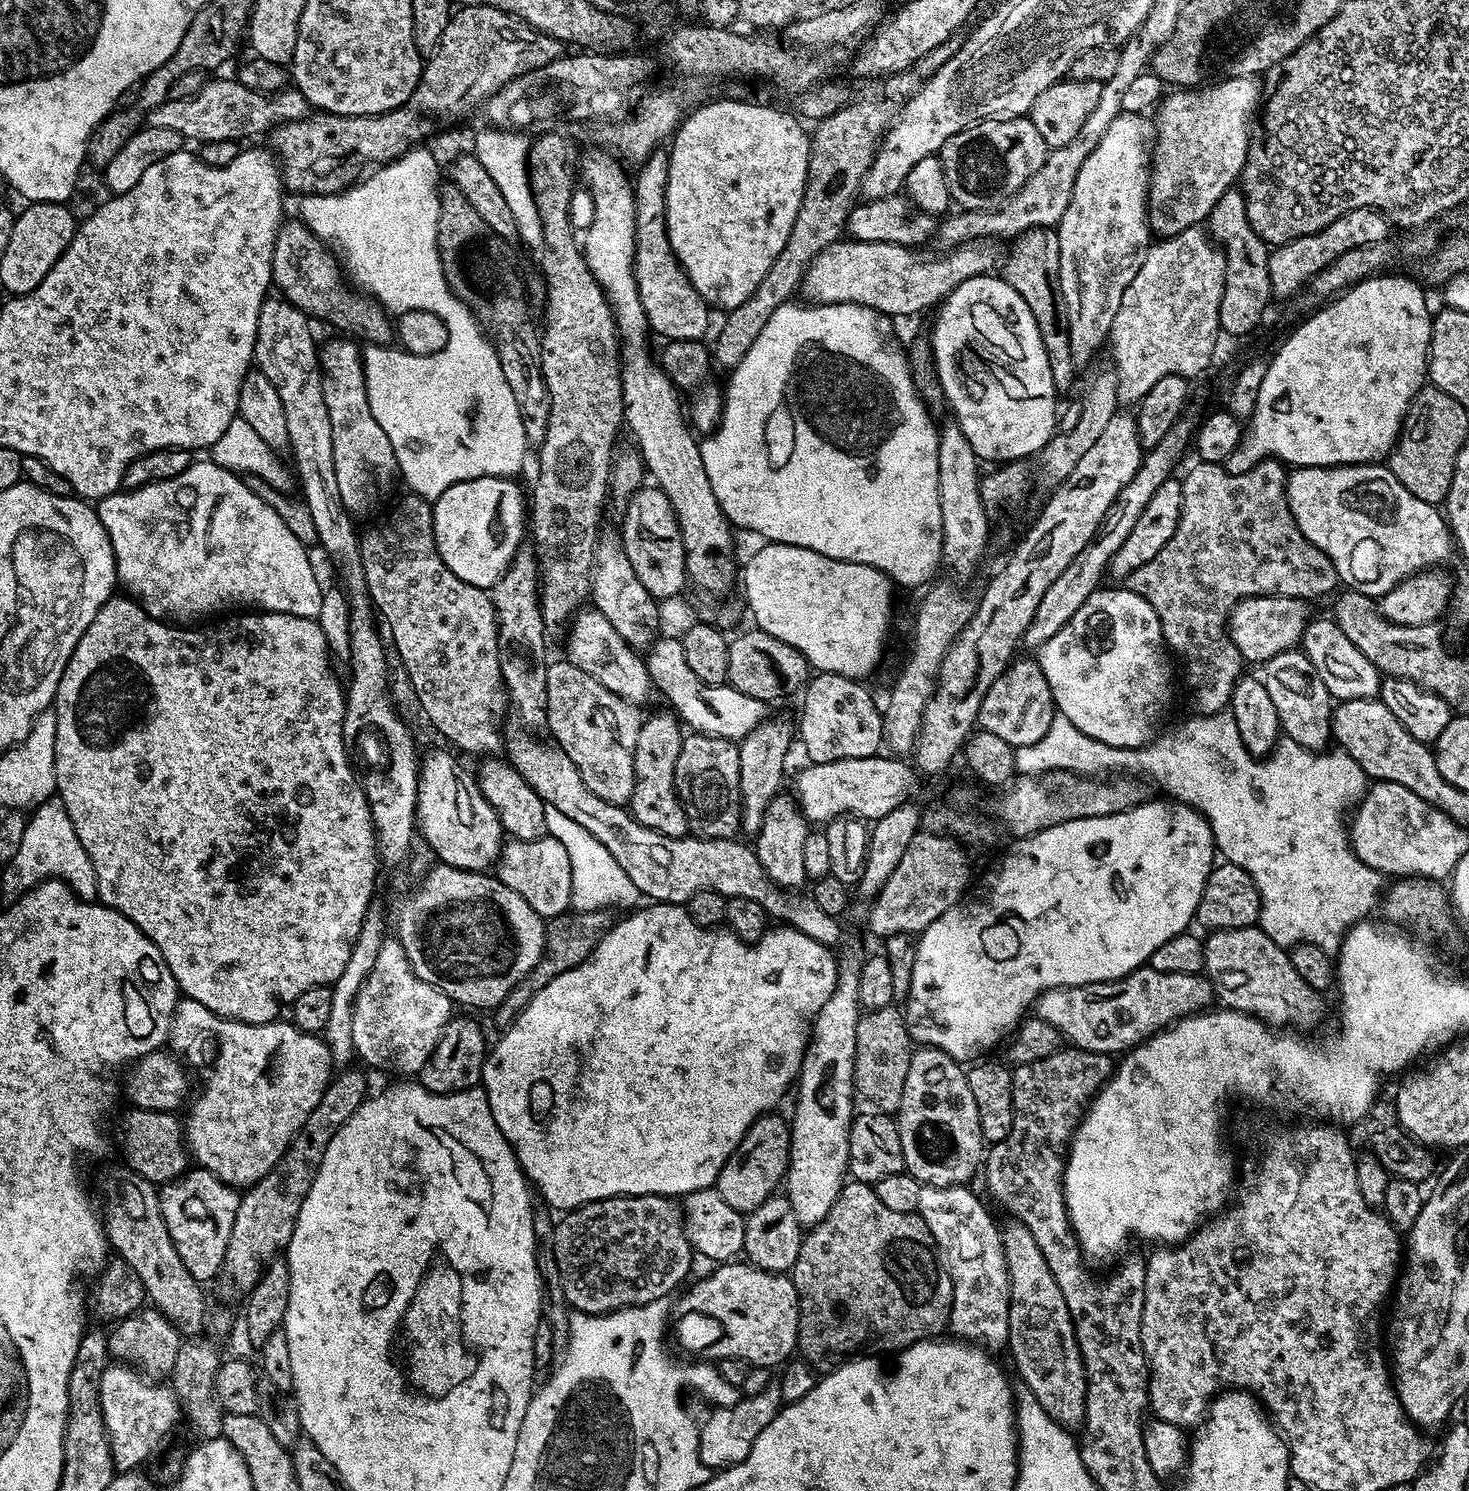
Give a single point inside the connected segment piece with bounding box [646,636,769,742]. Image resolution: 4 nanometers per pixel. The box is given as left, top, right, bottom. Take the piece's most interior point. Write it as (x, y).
(721, 710)

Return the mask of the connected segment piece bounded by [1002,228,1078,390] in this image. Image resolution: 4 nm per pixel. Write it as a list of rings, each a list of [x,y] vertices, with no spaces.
[[[1030,228],[1015,237],[1011,244],[1012,253],[1009,256],[1007,253],[1002,260],[1002,279],[1018,290],[1022,302],[1030,306],[1030,314],[1034,314],[1034,322],[1038,322],[1038,334],[1042,334],[1042,346],[1048,355],[1050,374],[1057,389],[1064,390],[1075,382],[1078,366],[1070,354],[1070,322],[1060,281],[1060,247],[1056,228]]]

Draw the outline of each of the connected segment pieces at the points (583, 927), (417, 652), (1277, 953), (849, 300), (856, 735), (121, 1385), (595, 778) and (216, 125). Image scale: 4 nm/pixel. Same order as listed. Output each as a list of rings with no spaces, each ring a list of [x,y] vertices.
[[[569,910],[560,916],[551,917],[544,925],[544,949],[534,970],[530,970],[530,974],[523,976],[518,986],[514,986],[514,990],[510,990],[510,994],[506,994],[506,998],[494,1010],[497,1029],[507,1028],[515,1020],[516,1015],[528,1005],[530,998],[534,998],[534,994],[542,990],[542,986],[554,982],[558,974],[566,974],[566,970],[574,970],[574,966],[588,959],[598,946],[598,942],[602,942],[604,935],[611,930],[613,923],[613,913],[608,910],[589,912]]]
[[[407,495],[377,528],[360,536],[360,557],[368,595],[378,616],[380,612],[379,619],[384,619],[392,631],[390,644],[394,652],[396,647],[404,663],[404,674],[412,685],[415,703],[420,703],[429,722],[453,744],[453,749],[461,748],[484,758],[499,753],[496,752],[499,748],[501,751],[500,723],[504,720],[504,704],[509,703],[500,673],[500,631],[492,597],[485,589],[462,582],[462,578],[442,562],[434,542],[432,504],[422,496]]]
[[[1258,926],[1251,928],[1235,928],[1234,930],[1226,930],[1221,932],[1219,930],[1211,933],[1212,937],[1207,937],[1204,940],[1204,972],[1207,979],[1212,981],[1212,990],[1217,1001],[1223,1007],[1231,1008],[1233,1012],[1244,1012],[1248,1016],[1257,1016],[1260,1020],[1263,1020],[1265,1024],[1269,1026],[1287,1026],[1292,1030],[1308,1030],[1304,1028],[1316,1028],[1320,1024],[1320,1019],[1324,1016],[1324,999],[1325,997],[1319,992],[1315,992],[1310,986],[1306,986],[1306,981],[1299,976],[1298,970],[1294,970],[1294,966],[1290,962],[1288,952],[1285,949],[1279,948],[1274,941],[1263,932]]]
[[[841,238],[836,243],[826,246],[814,262],[806,270],[804,280],[800,283],[799,295],[812,304],[861,304],[863,308],[873,308],[885,318],[892,316],[912,316],[923,308],[933,308],[939,305],[962,282],[975,276],[986,276],[997,267],[1002,252],[995,248],[988,238],[972,240],[968,244],[959,244],[957,248],[941,251],[941,256],[931,256],[930,253],[913,250],[906,244],[894,242],[866,242]]]
[[[816,672],[803,689],[804,705],[800,708],[798,740],[804,743],[804,752],[813,764],[836,762],[838,759],[862,759],[875,756],[881,751],[884,741],[884,718],[882,708],[872,701],[872,696],[863,688],[860,680],[852,680],[833,672]]]
[[[123,1362],[109,1363],[100,1374],[100,1413],[112,1451],[112,1467],[117,1473],[131,1472],[139,1469],[143,1460],[151,1461],[165,1447],[164,1439],[171,1434],[172,1427],[182,1420],[180,1403],[167,1383],[157,1382]]]
[[[561,658],[560,661],[549,663],[546,674],[546,698],[548,699],[548,727],[547,731],[552,732],[551,739],[566,753],[570,762],[582,774],[582,782],[598,798],[606,798],[611,804],[627,805],[632,798],[634,782],[634,750],[638,742],[638,730],[642,723],[641,709],[629,700],[623,700],[618,694],[614,694],[602,686],[590,674],[583,672],[578,665]]]
[[[239,79],[212,80],[204,89],[185,100],[167,99],[147,113],[147,123],[153,128],[178,130],[185,141],[210,143],[223,140],[246,141],[247,136],[271,133],[278,124],[303,120],[309,115],[310,105],[301,92],[289,86],[282,92],[255,92],[240,84]]]

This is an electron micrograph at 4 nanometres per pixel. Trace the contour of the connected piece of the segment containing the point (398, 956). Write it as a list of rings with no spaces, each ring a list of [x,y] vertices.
[[[385,939],[378,950],[378,962],[374,962],[374,970],[354,1002],[353,1053],[380,1072],[393,1072],[396,1078],[415,1077],[434,1054],[434,1046],[438,1046],[438,1038],[453,1015],[452,999],[414,974],[399,940]]]

